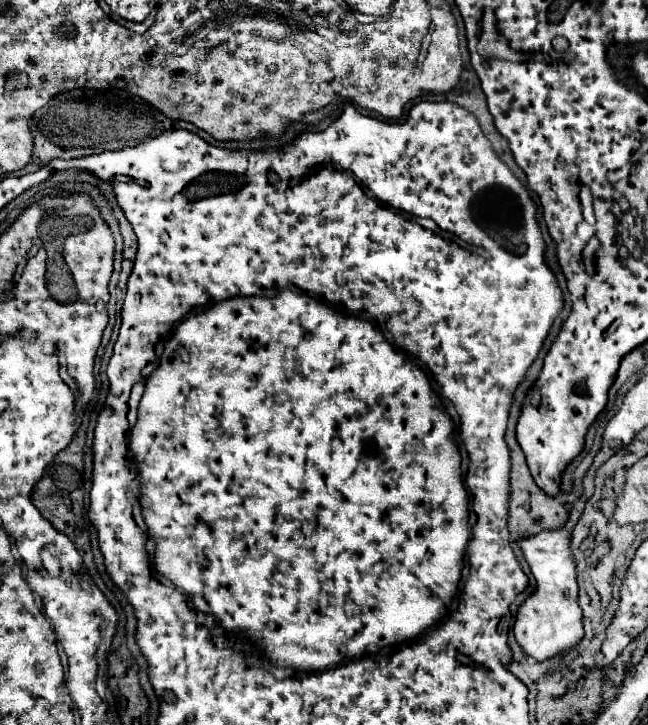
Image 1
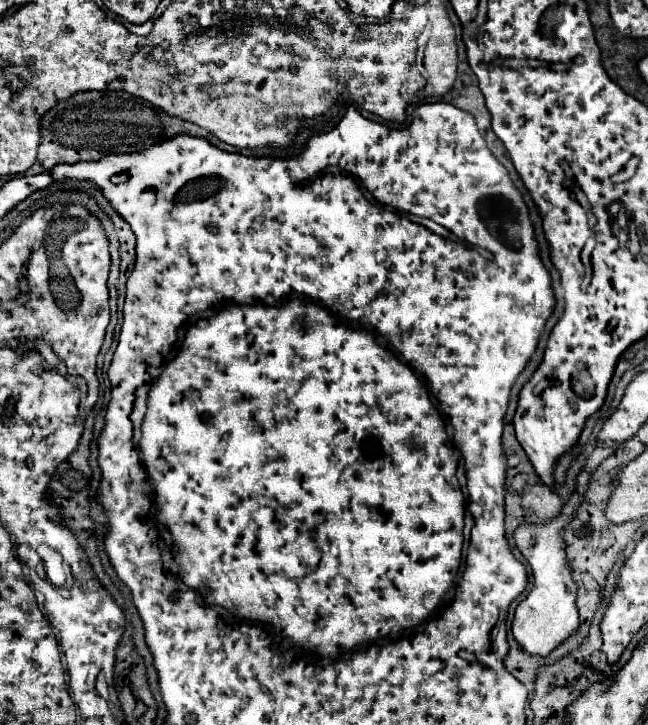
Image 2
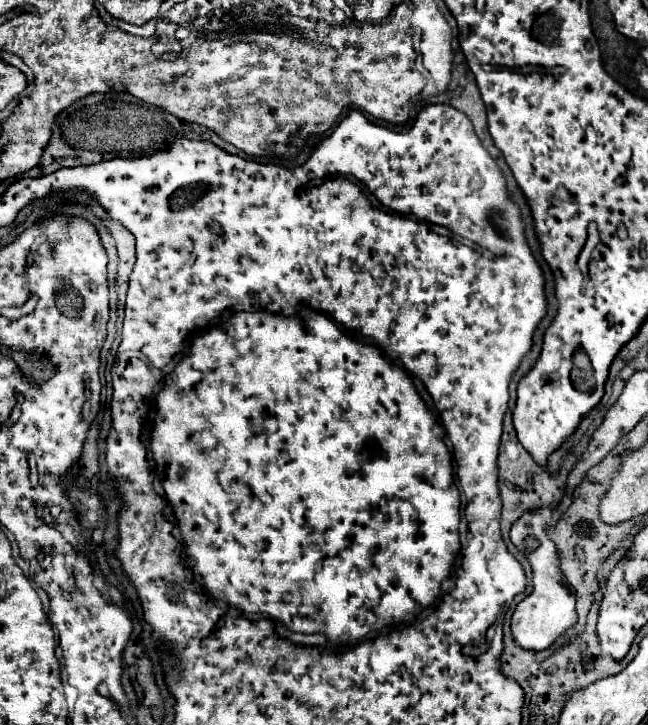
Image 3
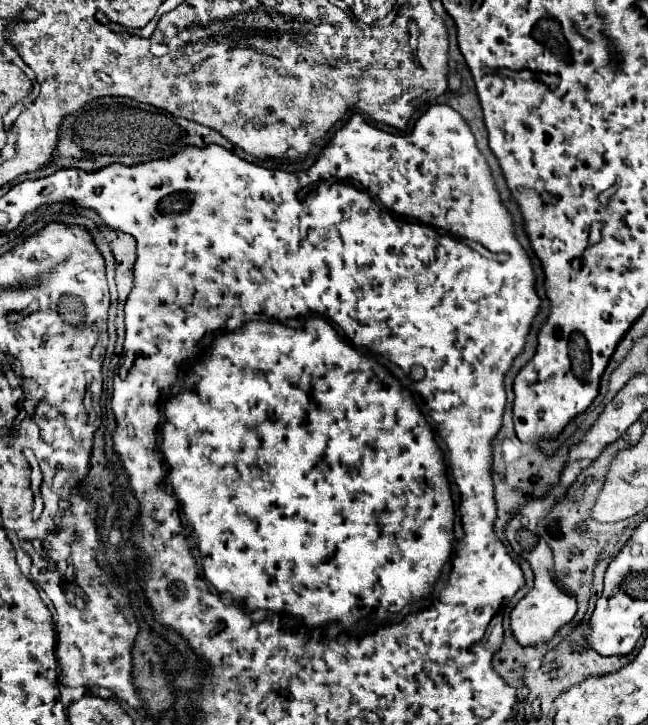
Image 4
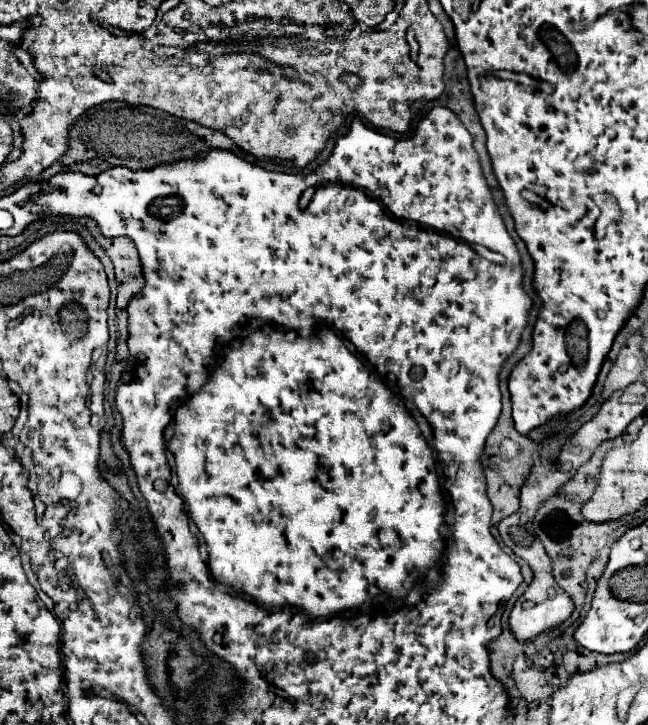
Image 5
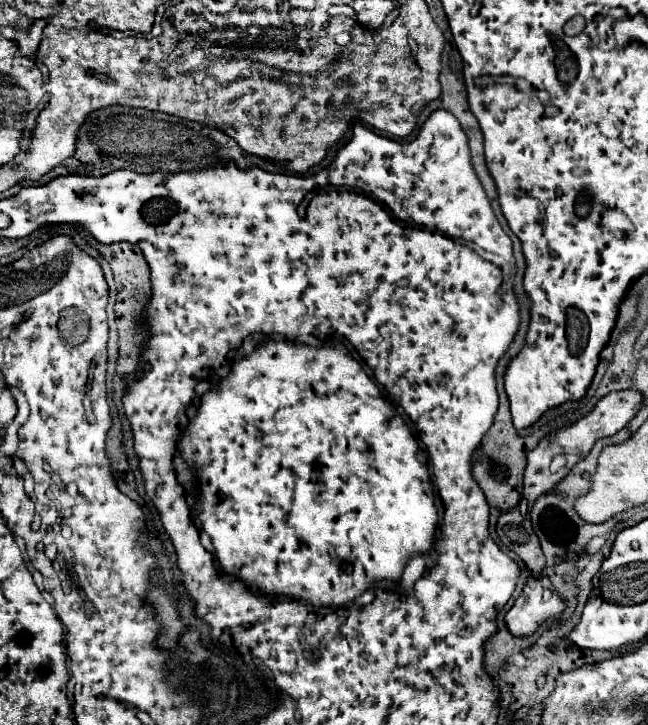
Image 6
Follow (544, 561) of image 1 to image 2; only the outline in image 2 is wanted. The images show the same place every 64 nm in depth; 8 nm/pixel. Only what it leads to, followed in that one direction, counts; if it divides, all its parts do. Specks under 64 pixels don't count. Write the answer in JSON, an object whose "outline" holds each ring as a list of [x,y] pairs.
{"outline":[[[558,516],[552,522],[546,522],[542,526],[522,524],[516,530],[516,546],[528,560],[532,574],[534,574],[534,588],[530,594],[518,604],[514,622],[512,622],[512,634],[516,642],[534,656],[546,658],[554,648],[558,648],[562,642],[566,642],[570,636],[578,632],[580,620],[578,620],[578,608],[576,608],[576,582],[572,580],[572,570],[568,570],[568,558],[564,552],[564,538],[560,532],[564,530],[564,516]]]}

